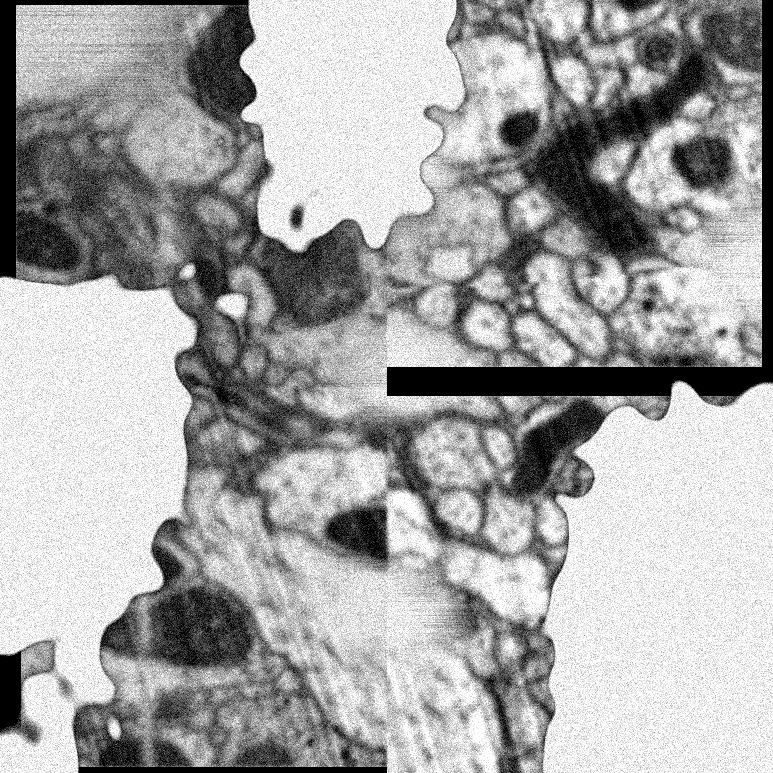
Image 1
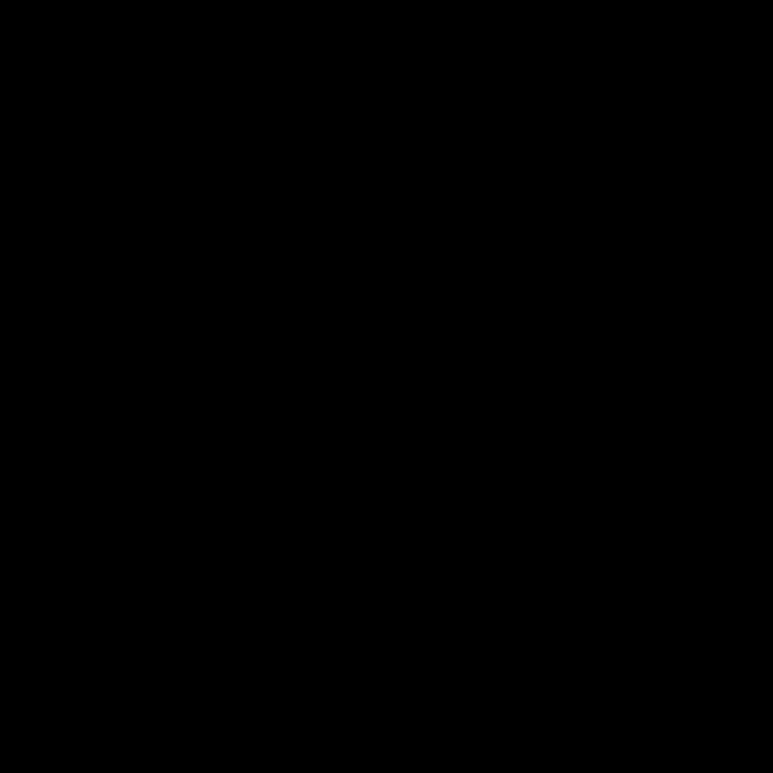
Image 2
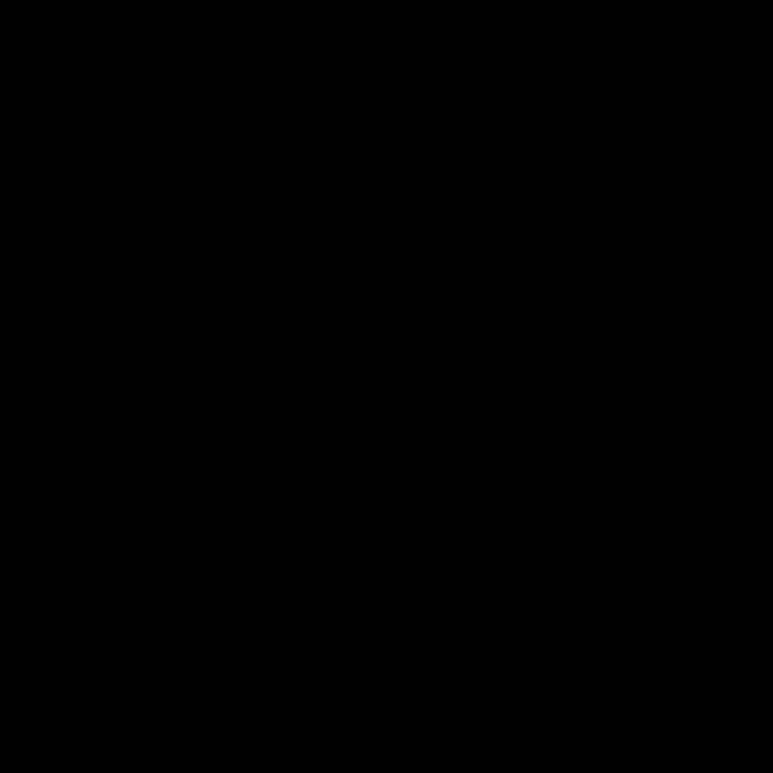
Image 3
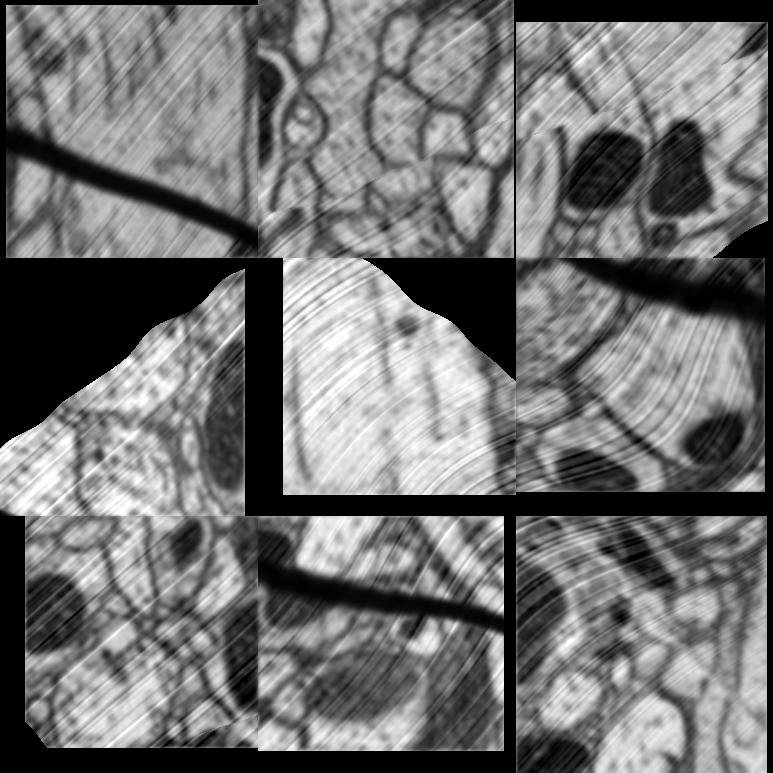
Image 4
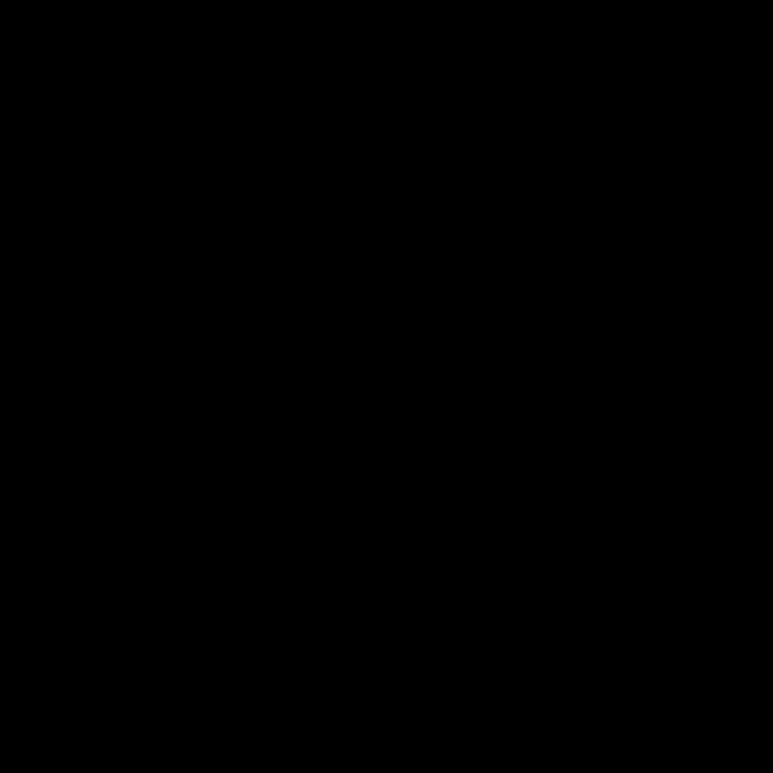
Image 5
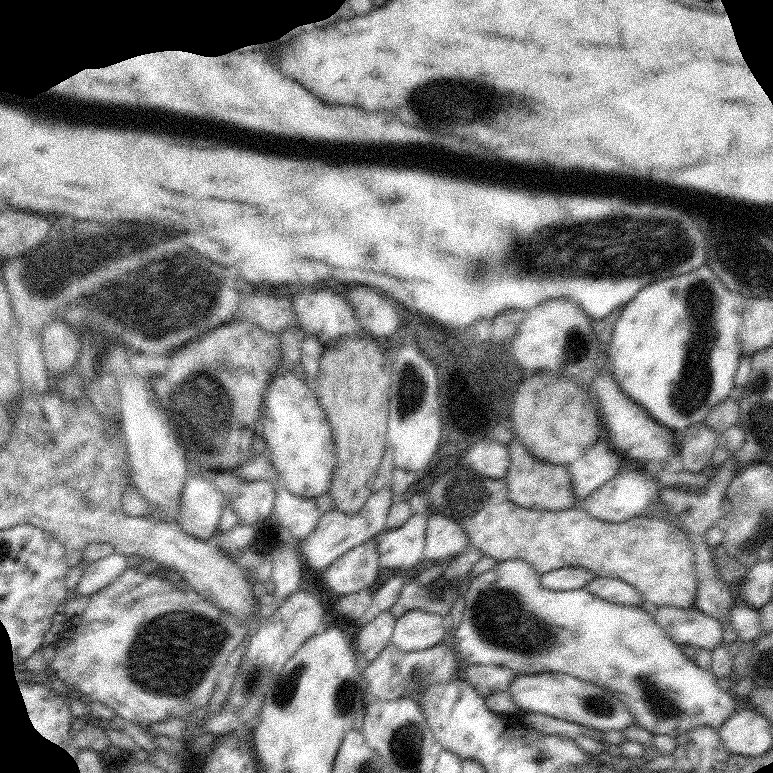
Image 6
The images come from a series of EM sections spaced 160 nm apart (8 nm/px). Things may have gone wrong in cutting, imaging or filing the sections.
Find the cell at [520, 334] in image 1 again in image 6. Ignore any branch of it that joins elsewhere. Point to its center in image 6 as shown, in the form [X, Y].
[444, 539]

